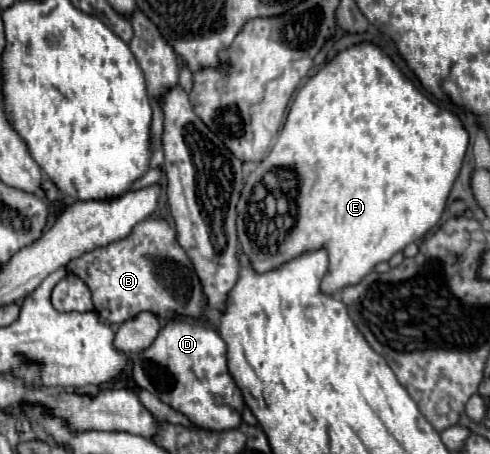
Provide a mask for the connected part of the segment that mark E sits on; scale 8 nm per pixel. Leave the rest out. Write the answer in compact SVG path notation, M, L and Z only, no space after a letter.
M362 41L354 47L348 47L340 51L330 63L326 63L314 77L306 81L306 85L298 91L290 113L286 117L286 123L280 131L278 141L274 143L272 151L268 157L256 167L254 173L246 179L246 185L242 189L240 201L238 201L238 239L240 239L240 249L248 255L252 267L262 273L278 267L278 263L286 263L288 259L294 259L306 251L324 247L330 257L330 267L322 279L322 291L324 293L336 293L342 287L358 283L362 277L366 277L378 263L388 261L394 253L402 251L406 245L422 239L434 225L438 225L446 199L450 195L450 189L460 173L464 155L468 149L468 131L462 123L462 119L436 103L432 103L424 93L420 93L414 83L398 69L398 65L390 59L388 53L384 53L378 45Z

